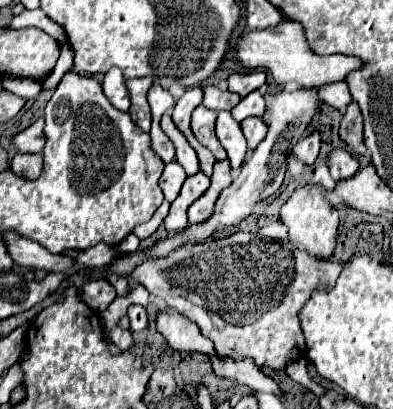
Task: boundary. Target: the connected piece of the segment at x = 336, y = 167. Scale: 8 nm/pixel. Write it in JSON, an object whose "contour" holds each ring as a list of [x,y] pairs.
{"contour":[[[336,149],[330,153],[328,157],[328,163],[330,163],[330,175],[334,179],[334,183],[340,183],[342,179],[348,179],[350,175],[356,175],[360,165],[358,161],[344,149]]]}

